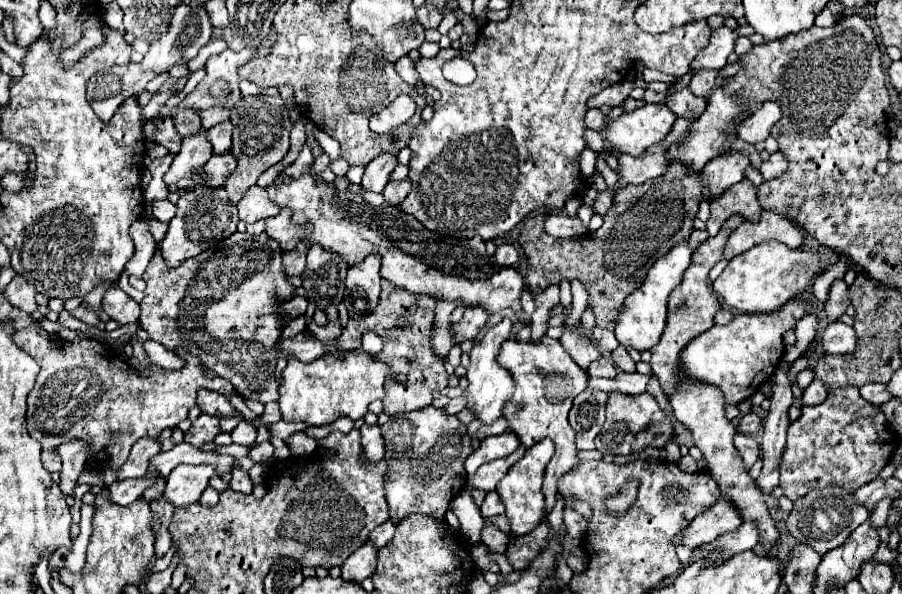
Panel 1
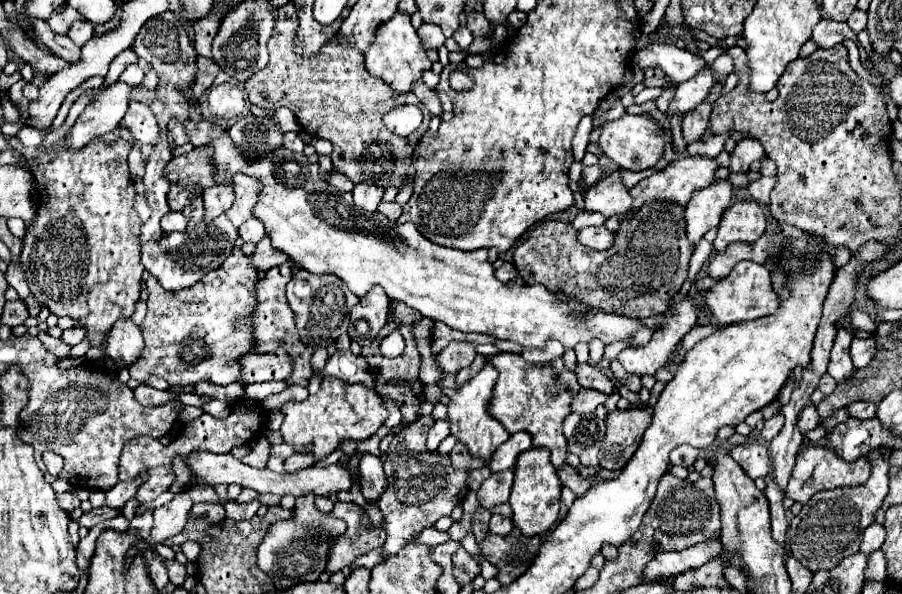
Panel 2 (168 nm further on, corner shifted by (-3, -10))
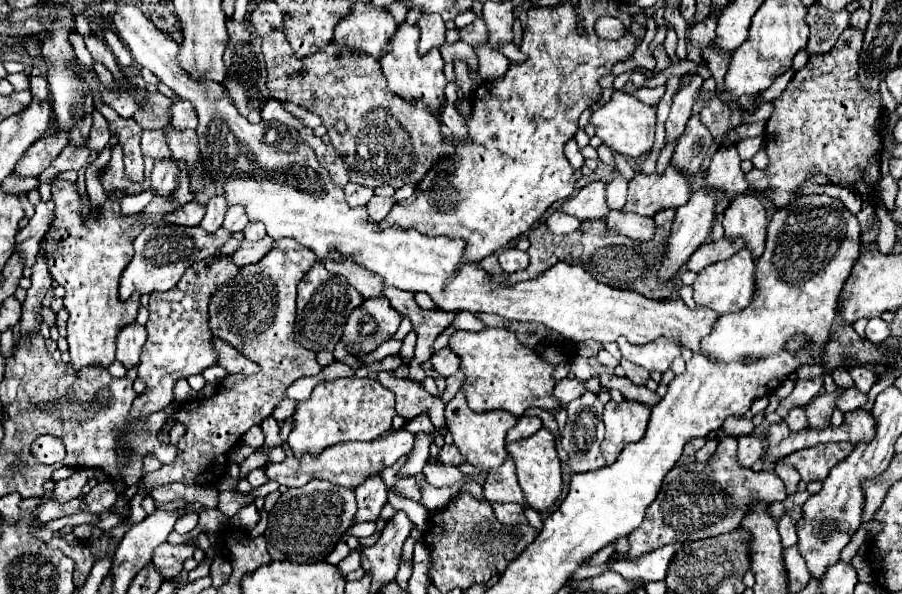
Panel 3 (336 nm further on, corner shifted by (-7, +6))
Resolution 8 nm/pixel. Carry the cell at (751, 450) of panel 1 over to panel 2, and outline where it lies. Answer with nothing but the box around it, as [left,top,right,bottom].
[731,444,771,480]

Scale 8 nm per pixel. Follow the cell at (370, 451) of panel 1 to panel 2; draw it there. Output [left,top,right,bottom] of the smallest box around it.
[359,454,387,500]

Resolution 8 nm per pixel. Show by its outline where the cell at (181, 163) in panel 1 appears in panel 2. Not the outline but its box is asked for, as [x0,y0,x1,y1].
[167,184,203,212]

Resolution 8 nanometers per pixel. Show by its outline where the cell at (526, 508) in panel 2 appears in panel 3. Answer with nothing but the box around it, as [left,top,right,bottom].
[507,428,561,512]

